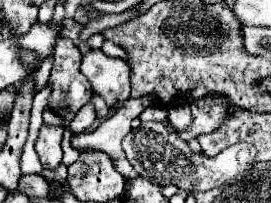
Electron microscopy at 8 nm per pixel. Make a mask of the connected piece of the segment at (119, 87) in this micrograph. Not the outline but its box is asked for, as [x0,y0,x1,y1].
[81,49,129,107]

